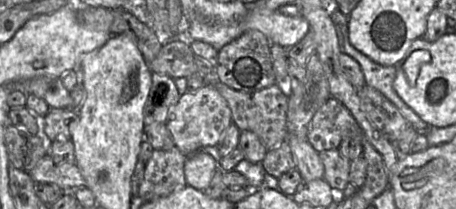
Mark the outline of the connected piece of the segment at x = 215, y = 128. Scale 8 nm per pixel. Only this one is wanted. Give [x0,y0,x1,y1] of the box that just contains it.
[166,83,232,156]

